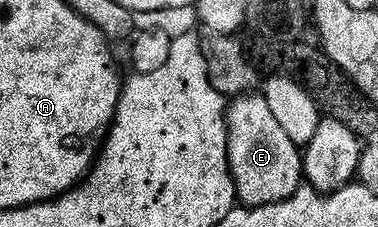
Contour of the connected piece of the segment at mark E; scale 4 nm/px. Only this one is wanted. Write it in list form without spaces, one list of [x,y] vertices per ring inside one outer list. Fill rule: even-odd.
[[[250,92],[242,97],[236,97],[227,107],[227,159],[231,178],[235,182],[236,199],[247,208],[268,206],[274,202],[283,202],[287,198],[292,198],[305,182],[300,147],[295,146],[293,140],[288,137],[288,133],[278,124],[272,109],[259,92]]]

